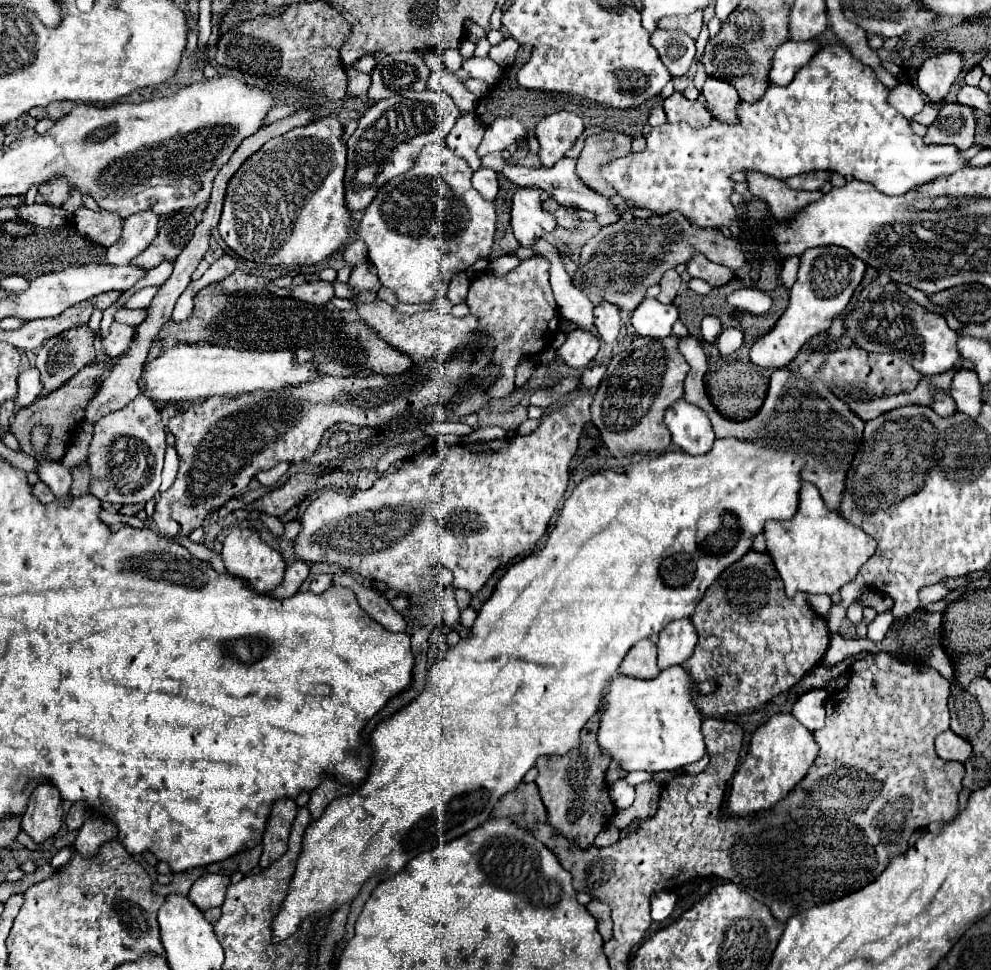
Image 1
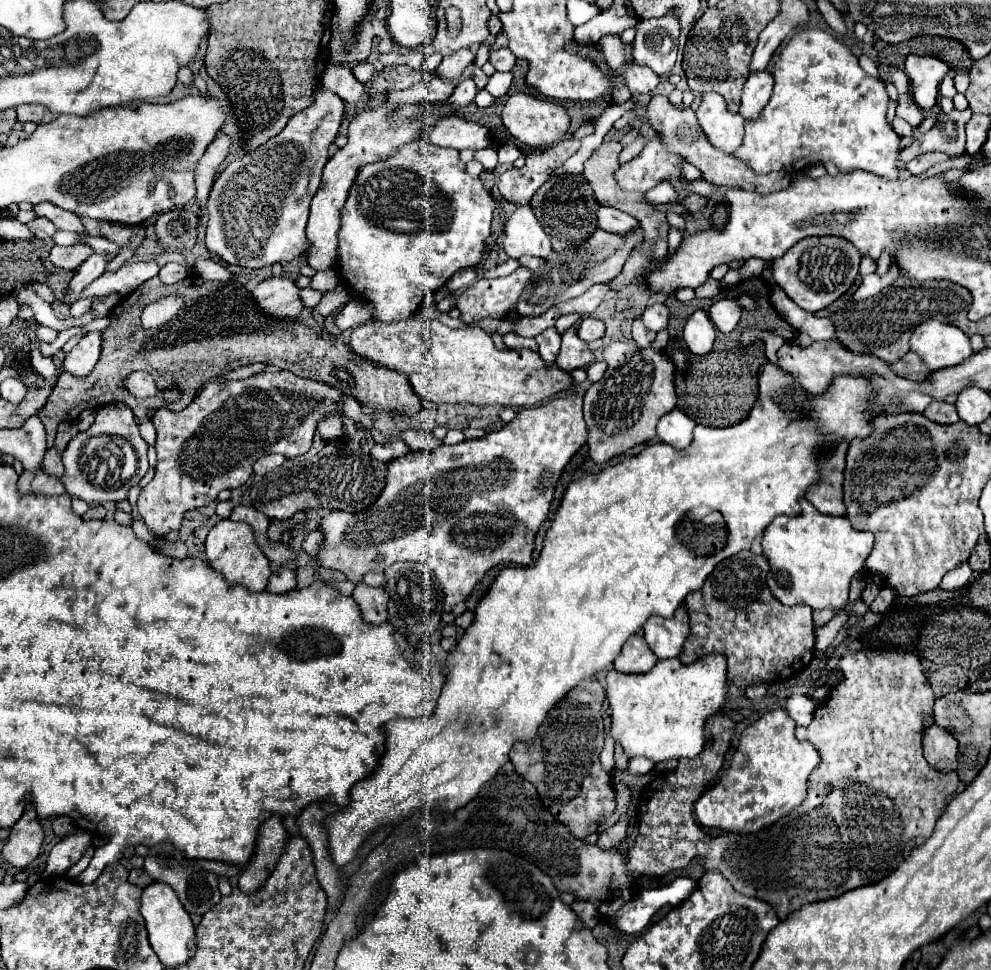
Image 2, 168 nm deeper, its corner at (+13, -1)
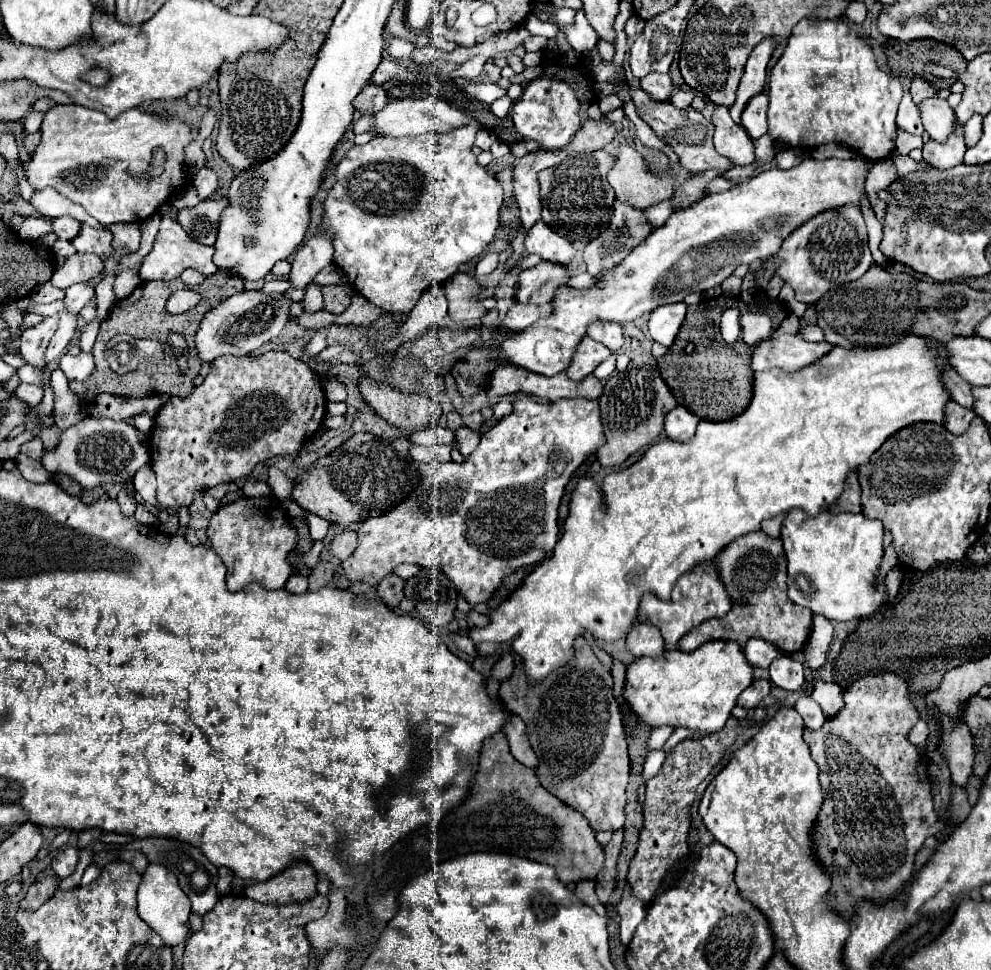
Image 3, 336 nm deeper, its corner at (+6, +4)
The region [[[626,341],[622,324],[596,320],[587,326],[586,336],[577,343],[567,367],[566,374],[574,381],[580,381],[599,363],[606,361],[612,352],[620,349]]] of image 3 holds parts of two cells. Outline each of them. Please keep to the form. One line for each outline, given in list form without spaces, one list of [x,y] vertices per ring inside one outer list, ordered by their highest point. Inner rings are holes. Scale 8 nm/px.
[[[593,321],[587,326],[586,336],[608,347],[612,352],[620,349],[626,341],[622,324],[611,321]]]
[[[583,336],[575,347],[566,374],[570,379],[580,381],[587,375],[593,374],[593,370],[597,368],[597,365],[606,361],[611,354],[612,351],[608,350],[608,347],[590,339],[589,336]]]

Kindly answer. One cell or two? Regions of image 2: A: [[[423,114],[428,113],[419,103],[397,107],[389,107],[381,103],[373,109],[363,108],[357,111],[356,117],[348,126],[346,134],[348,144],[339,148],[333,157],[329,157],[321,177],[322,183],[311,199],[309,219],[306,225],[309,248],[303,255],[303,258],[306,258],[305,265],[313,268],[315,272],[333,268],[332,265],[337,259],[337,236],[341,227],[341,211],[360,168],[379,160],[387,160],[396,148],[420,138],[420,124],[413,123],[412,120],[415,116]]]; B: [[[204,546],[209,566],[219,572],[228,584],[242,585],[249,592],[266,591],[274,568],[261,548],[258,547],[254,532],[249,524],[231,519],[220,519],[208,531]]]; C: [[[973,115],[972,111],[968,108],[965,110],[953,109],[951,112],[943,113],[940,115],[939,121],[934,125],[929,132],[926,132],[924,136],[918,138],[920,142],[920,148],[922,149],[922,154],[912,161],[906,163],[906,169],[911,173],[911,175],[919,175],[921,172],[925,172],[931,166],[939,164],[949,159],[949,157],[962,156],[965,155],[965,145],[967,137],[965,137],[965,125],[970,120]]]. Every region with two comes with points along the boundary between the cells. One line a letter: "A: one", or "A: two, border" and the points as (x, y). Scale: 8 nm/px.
A: one
B: one
C: two, border (922, 153), (943, 152), (948, 157)

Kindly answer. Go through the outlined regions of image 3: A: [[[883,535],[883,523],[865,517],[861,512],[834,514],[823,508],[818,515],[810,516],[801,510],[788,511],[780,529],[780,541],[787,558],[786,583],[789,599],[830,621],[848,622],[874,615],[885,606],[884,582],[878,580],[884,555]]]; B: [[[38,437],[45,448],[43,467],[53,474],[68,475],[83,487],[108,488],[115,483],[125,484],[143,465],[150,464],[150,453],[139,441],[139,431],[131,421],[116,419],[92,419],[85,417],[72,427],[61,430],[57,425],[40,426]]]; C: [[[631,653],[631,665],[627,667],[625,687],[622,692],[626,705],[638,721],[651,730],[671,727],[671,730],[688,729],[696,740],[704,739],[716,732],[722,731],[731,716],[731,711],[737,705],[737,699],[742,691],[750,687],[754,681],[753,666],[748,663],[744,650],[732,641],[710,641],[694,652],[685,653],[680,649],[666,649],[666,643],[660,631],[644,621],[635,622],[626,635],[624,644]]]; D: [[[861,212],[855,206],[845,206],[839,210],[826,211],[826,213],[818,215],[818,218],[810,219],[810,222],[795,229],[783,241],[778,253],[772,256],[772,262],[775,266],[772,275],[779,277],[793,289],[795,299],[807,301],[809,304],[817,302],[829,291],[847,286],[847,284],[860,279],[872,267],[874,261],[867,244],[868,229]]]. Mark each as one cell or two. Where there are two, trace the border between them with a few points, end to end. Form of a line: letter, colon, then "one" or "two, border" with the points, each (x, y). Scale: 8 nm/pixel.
A: one
B: two, border (63, 430), (56, 447), (52, 450), (46, 450)
C: two, border (666, 649), (657, 658), (636, 657), (631, 659)
D: one

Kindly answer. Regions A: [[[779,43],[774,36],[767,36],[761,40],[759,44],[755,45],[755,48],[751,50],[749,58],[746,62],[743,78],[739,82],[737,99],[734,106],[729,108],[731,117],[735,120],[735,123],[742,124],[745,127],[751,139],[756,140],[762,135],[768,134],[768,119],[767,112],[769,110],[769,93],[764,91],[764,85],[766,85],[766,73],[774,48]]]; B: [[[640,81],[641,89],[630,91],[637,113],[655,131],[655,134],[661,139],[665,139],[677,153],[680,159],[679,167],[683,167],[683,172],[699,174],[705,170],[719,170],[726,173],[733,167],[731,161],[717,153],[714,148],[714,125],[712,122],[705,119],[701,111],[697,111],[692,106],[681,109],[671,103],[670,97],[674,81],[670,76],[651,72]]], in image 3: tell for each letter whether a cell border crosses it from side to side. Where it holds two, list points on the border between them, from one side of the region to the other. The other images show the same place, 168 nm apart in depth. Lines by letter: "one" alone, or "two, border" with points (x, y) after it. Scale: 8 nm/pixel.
A: two, border (762, 90), (742, 108), (739, 117), (740, 122)
B: two, border (641, 89), (644, 89), (659, 101), (669, 100)

